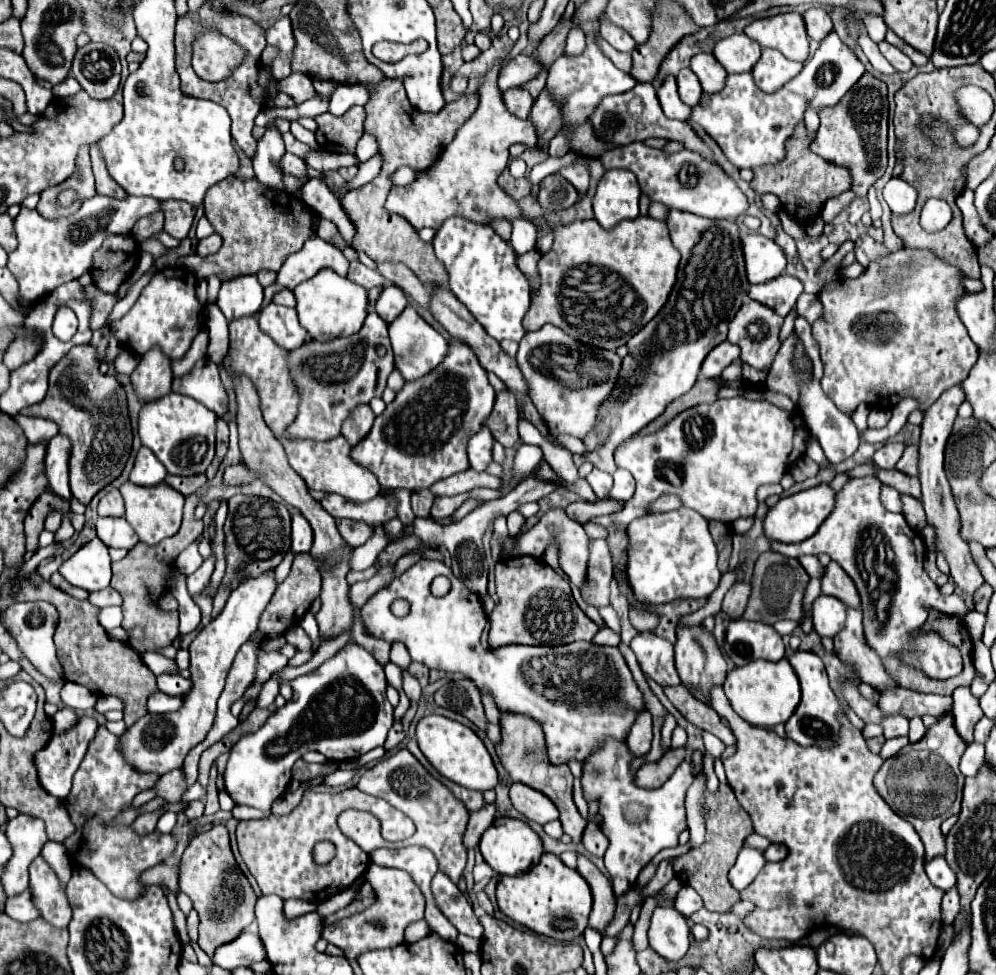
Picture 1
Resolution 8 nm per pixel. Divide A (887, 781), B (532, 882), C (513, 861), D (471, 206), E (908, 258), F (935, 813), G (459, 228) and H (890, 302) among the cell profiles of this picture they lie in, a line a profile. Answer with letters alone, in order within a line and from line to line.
A F
B
C
D
E H
G

